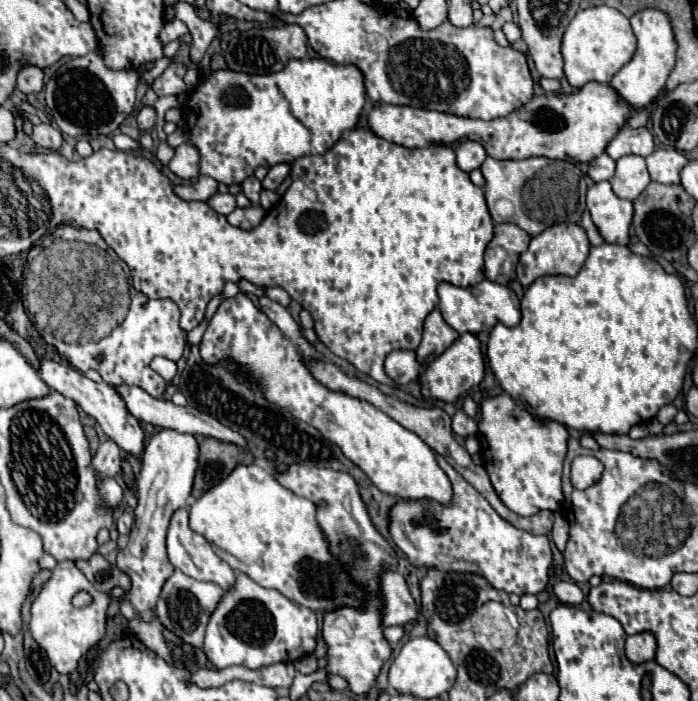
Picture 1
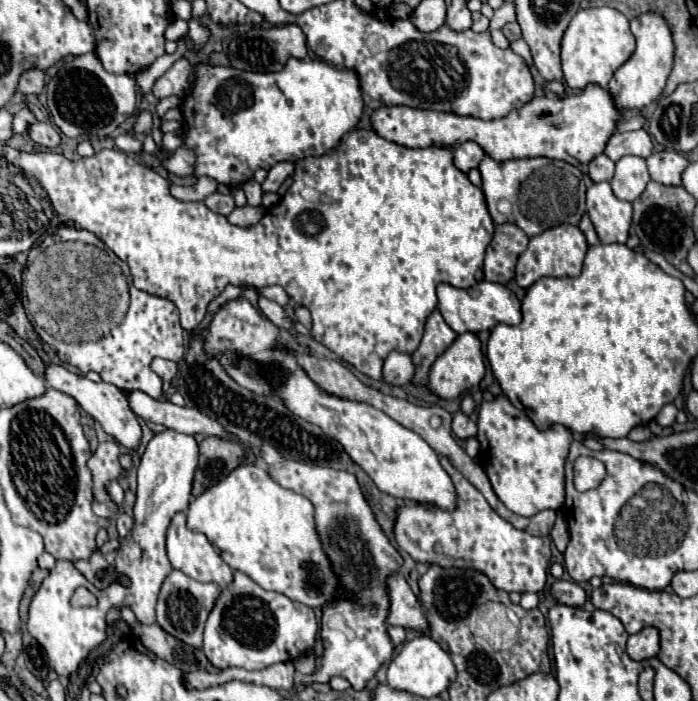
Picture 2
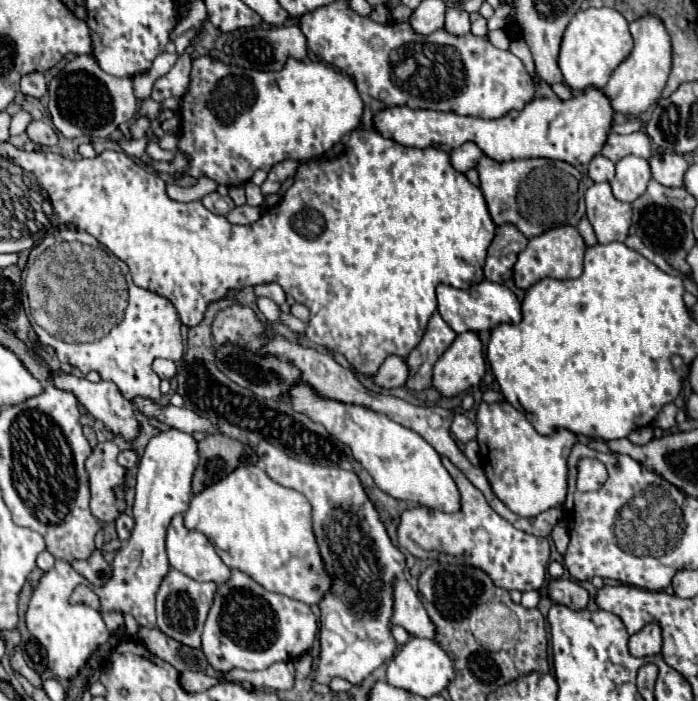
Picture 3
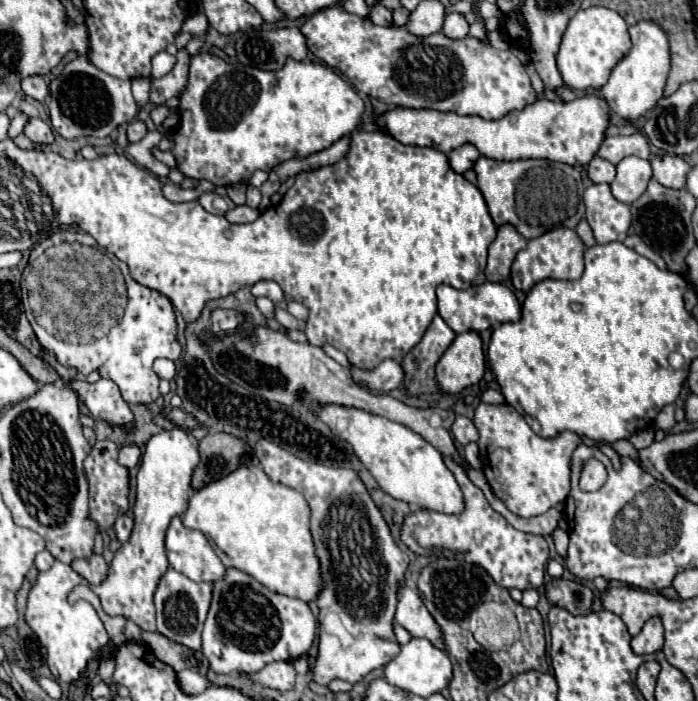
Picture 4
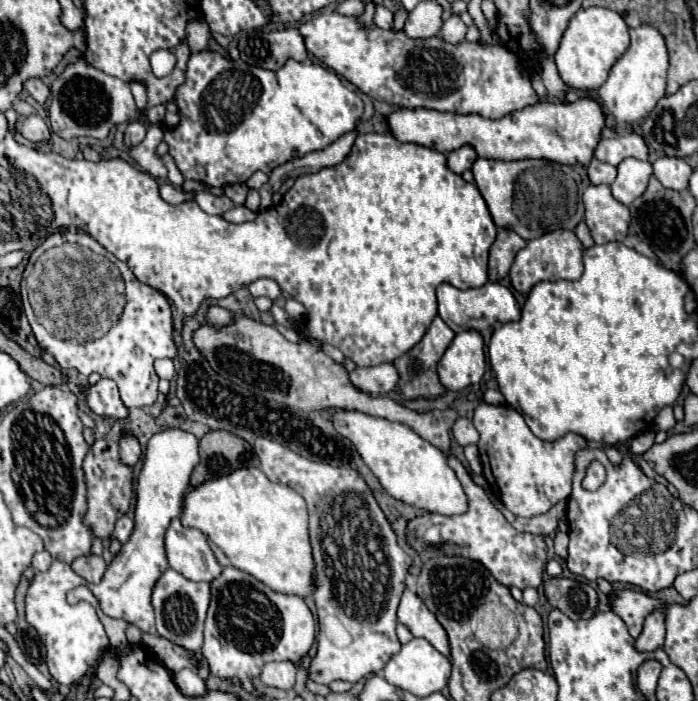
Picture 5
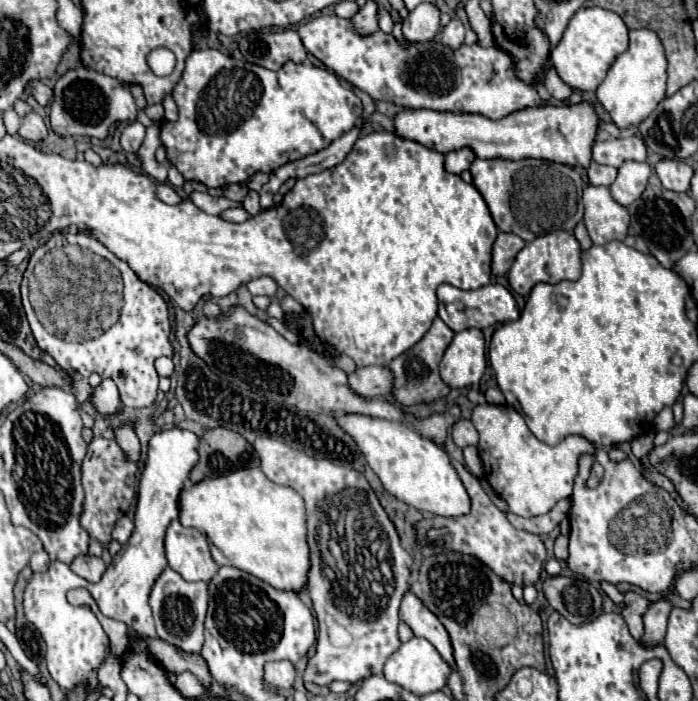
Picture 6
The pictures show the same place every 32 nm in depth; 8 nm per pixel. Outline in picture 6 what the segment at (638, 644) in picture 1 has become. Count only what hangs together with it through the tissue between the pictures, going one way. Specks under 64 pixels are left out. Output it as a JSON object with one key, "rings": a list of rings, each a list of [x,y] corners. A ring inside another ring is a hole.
{"rings":[[[656,600],[648,612],[644,614],[644,636],[640,638],[640,644],[646,648],[652,648],[656,644],[664,642],[666,634],[666,620],[672,604],[668,600]]]}

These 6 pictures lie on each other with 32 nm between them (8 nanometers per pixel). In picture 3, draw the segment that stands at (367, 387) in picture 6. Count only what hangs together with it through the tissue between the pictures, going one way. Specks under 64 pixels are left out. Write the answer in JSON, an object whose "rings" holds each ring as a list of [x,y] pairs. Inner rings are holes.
{"rings":[[[388,356],[378,374],[374,376],[374,382],[378,386],[384,386],[384,388],[396,388],[396,386],[404,386],[408,380],[408,362],[406,358],[402,356]]]}

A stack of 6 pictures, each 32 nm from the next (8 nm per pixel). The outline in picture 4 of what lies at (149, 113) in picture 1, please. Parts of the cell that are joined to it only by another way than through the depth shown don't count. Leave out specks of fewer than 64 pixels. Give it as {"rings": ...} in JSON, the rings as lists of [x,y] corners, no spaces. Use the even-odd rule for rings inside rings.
{"rings":[[[136,120],[136,122],[128,124],[128,142],[138,142],[138,140],[142,140],[146,132],[148,132],[148,126],[146,126],[146,122],[142,122],[142,120]]]}

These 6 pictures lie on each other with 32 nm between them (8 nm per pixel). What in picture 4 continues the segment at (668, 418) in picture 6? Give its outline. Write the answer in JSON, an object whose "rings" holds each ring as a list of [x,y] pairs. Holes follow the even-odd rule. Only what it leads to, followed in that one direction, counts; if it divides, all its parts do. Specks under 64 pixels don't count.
{"rings":[[[668,404],[668,406],[664,406],[662,410],[660,410],[660,414],[656,416],[656,420],[654,420],[654,426],[656,428],[660,428],[660,430],[664,430],[664,432],[668,432],[674,424],[676,424],[676,420],[674,420],[674,404]]]}

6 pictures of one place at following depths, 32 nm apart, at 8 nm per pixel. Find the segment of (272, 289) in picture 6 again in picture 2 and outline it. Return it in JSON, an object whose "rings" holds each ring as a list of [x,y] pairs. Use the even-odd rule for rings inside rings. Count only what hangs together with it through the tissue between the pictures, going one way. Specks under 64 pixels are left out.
{"rings":[[[280,286],[260,288],[260,294],[266,296],[266,298],[270,298],[270,300],[274,300],[274,302],[278,302],[280,306],[286,306],[286,304],[288,304],[288,294],[286,294],[284,288],[280,288]]]}

